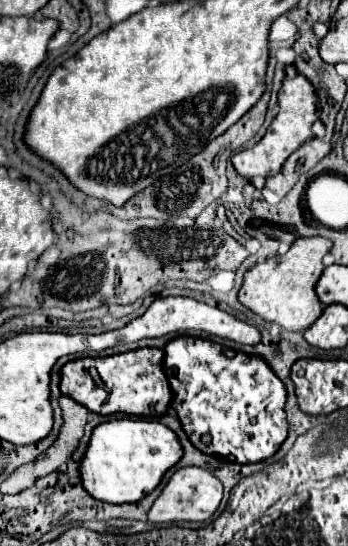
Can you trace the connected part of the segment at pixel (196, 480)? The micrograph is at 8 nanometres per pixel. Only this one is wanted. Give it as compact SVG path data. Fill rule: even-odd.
M190 466L180 468L174 472L162 494L156 498L154 506L150 508L148 520L152 524L168 524L168 522L204 522L208 520L220 506L222 500L222 482L214 478L208 470Z

